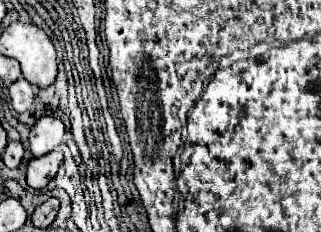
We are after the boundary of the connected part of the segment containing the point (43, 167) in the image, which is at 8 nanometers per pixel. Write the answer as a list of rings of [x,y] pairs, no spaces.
[[[51,151],[49,155],[31,159],[27,165],[27,185],[33,189],[45,189],[47,183],[55,177],[61,161],[63,161],[61,151]]]

